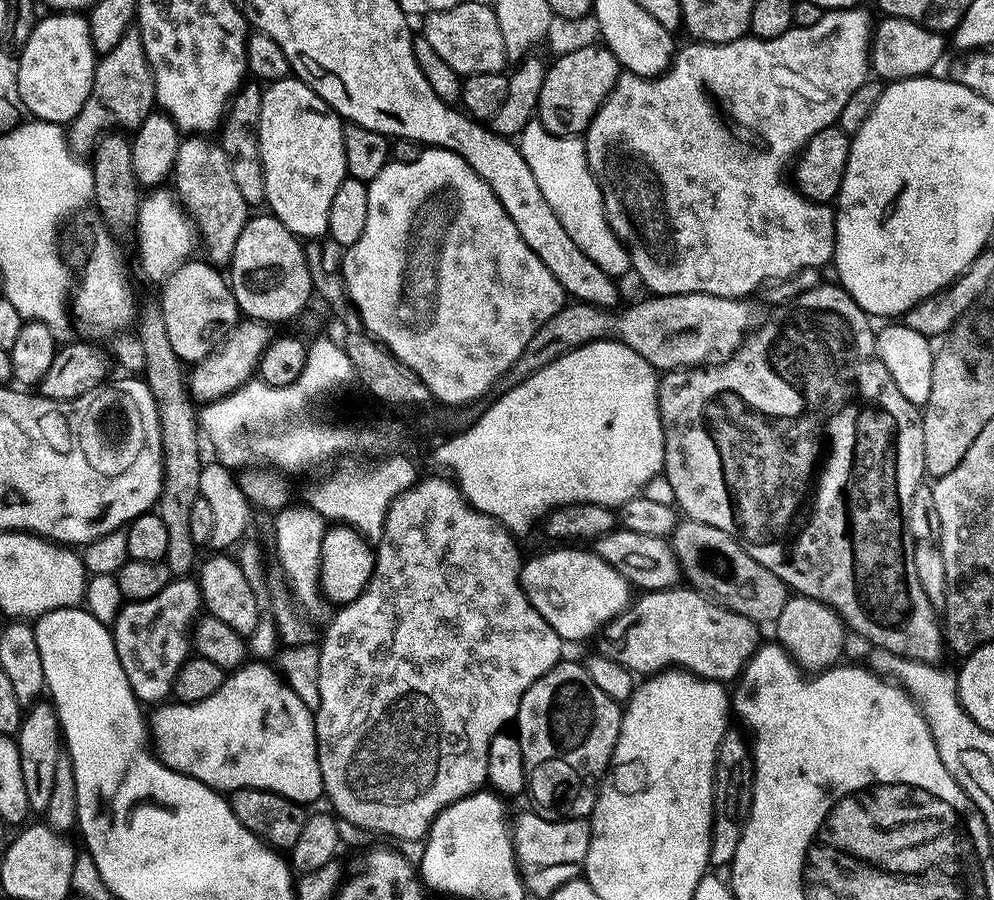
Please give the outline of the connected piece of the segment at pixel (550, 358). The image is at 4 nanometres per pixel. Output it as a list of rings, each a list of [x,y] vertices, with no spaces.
[[[652,294],[647,298],[649,300],[640,300],[637,304],[630,305],[629,308],[621,307],[619,310],[596,308],[593,304],[579,302],[565,303],[564,307],[558,310],[558,314],[554,314],[554,318],[550,318],[550,322],[546,322],[546,326],[542,326],[542,330],[538,330],[538,334],[534,334],[534,338],[530,338],[530,342],[526,342],[526,350],[522,350],[522,354],[514,362],[514,366],[510,366],[507,374],[500,379],[499,387],[507,390],[513,388],[515,384],[521,384],[526,378],[530,378],[530,374],[542,370],[542,366],[550,366],[550,362],[554,362],[562,354],[583,344],[589,344],[591,340],[610,339],[622,342],[626,346],[630,346],[630,350],[634,350],[634,354],[642,354],[642,358],[646,358],[646,362],[650,362],[650,366],[657,370],[704,366],[713,358],[731,356],[740,347],[745,336],[762,320],[759,310],[751,304],[753,301],[748,298],[731,300],[714,294],[670,294],[669,296]]]

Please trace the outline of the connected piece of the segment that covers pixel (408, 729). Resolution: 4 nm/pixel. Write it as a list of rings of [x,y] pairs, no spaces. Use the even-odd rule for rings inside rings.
[[[447,475],[428,476],[417,479],[410,490],[398,494],[386,514],[384,529],[374,548],[376,565],[372,567],[372,577],[358,598],[349,604],[337,607],[336,617],[324,628],[319,641],[321,662],[318,674],[318,692],[321,705],[314,713],[316,721],[316,753],[322,770],[324,796],[336,809],[335,815],[349,820],[353,829],[365,828],[368,832],[381,832],[384,836],[393,836],[396,840],[423,841],[428,834],[432,820],[446,806],[477,791],[487,781],[486,758],[490,742],[498,733],[505,731],[515,721],[522,694],[542,674],[546,674],[554,665],[561,663],[560,635],[534,610],[526,598],[520,584],[522,555],[517,537],[508,527],[499,524],[492,516],[482,514],[469,504],[460,489]],[[356,760],[369,764],[369,768],[360,768]],[[420,767],[425,768],[424,784],[420,784]]]

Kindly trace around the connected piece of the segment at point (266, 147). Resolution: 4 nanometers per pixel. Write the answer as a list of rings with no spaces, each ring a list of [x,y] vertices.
[[[273,80],[263,93],[258,131],[267,207],[272,207],[271,215],[277,216],[296,236],[323,237],[328,230],[334,194],[348,176],[346,150],[342,146],[345,121],[301,80]]]

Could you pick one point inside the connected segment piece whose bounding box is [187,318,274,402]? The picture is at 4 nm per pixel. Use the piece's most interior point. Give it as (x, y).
(237, 360)

